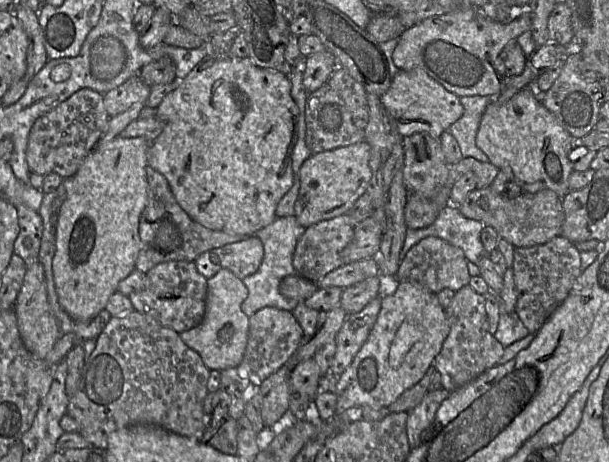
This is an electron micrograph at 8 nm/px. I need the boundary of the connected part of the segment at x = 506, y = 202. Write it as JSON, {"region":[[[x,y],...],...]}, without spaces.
{"region":[[[490,187],[471,191],[458,205],[458,209],[468,219],[480,221],[484,226],[495,229],[498,236],[514,247],[531,247],[546,243],[561,234],[564,222],[562,198],[550,189],[536,193],[523,192],[516,198],[497,194]]]}

